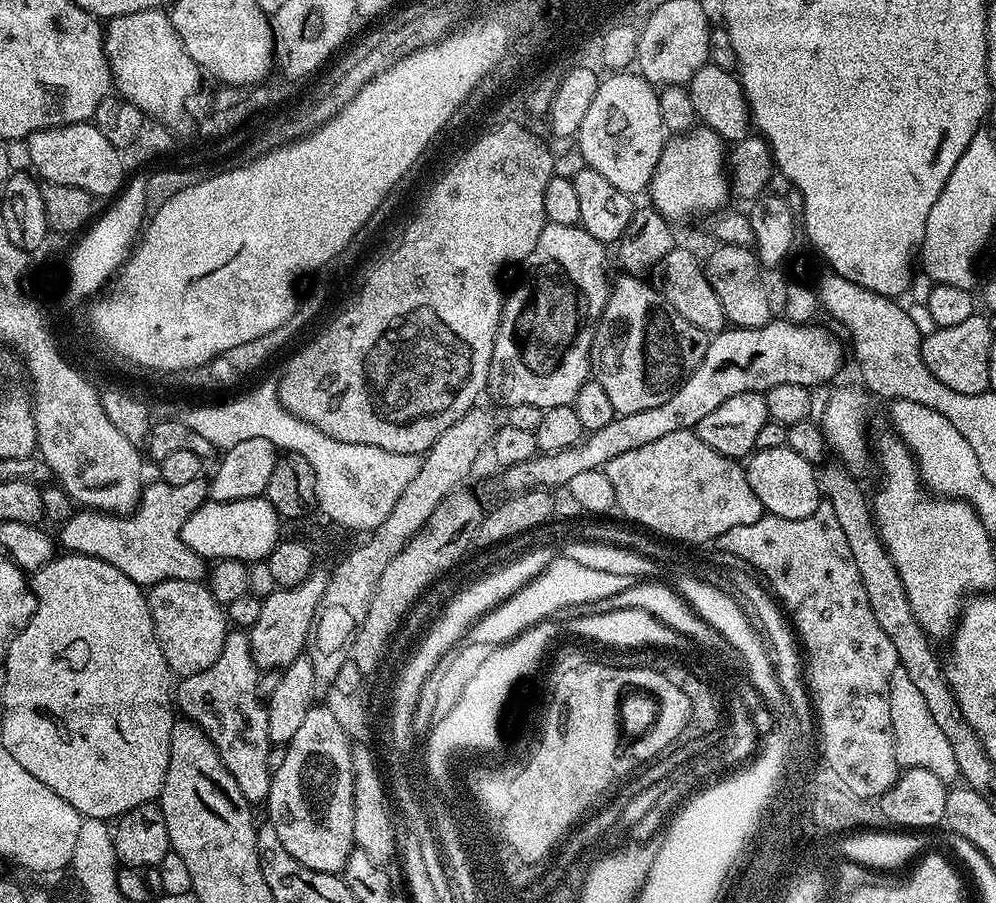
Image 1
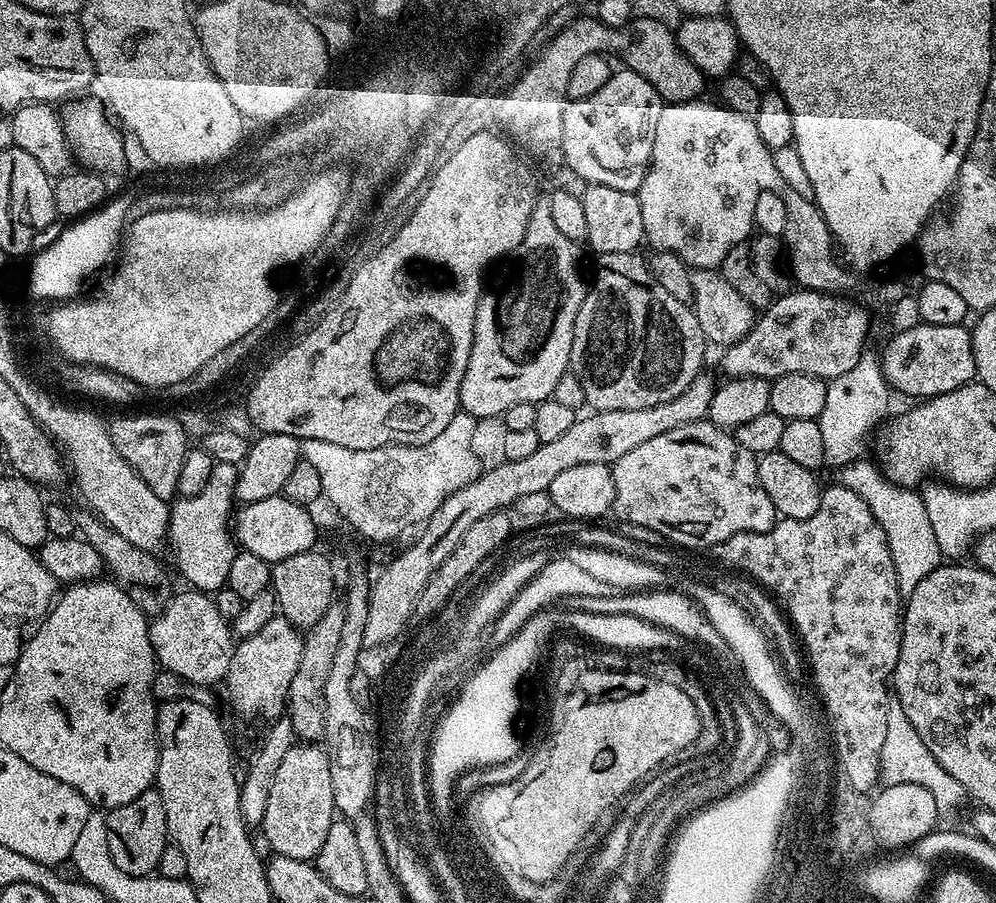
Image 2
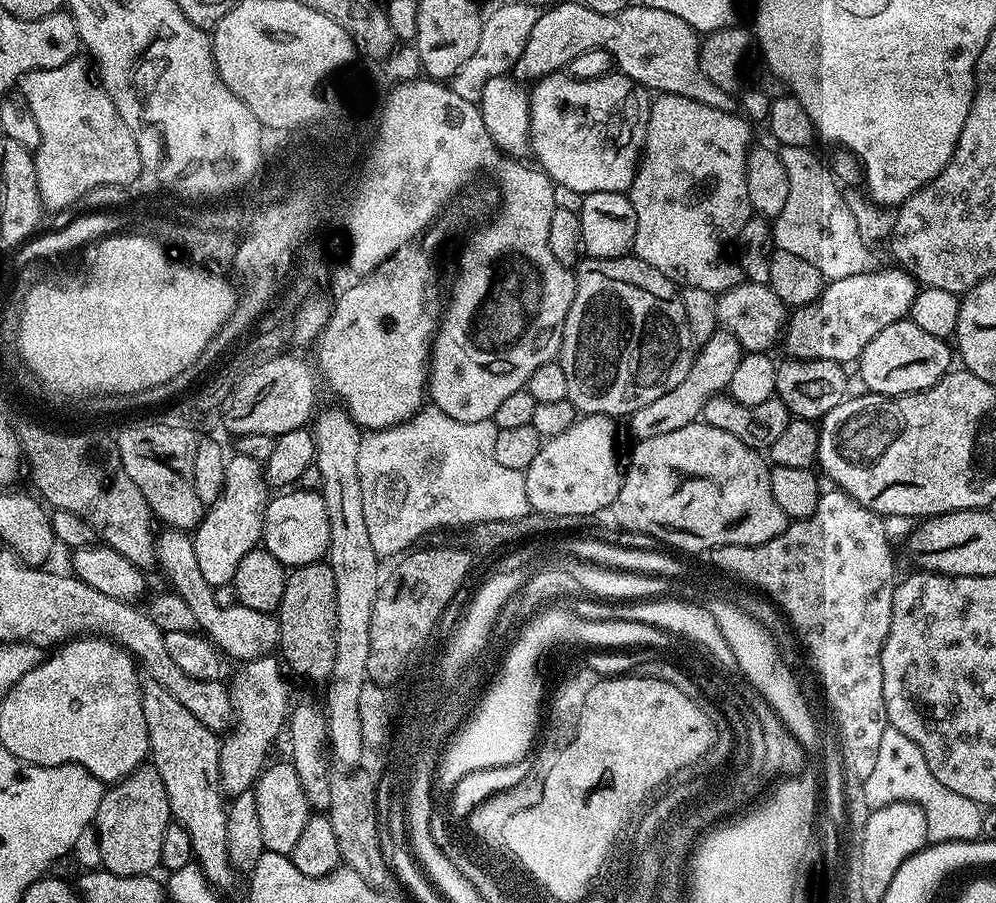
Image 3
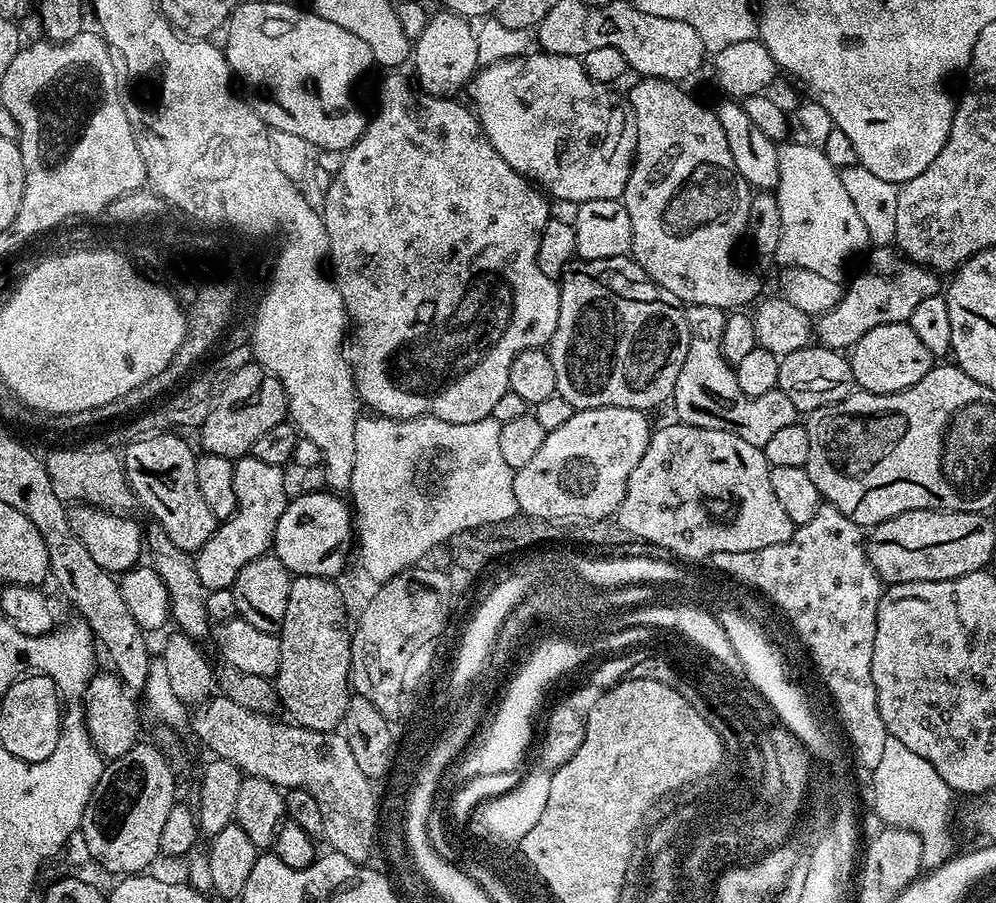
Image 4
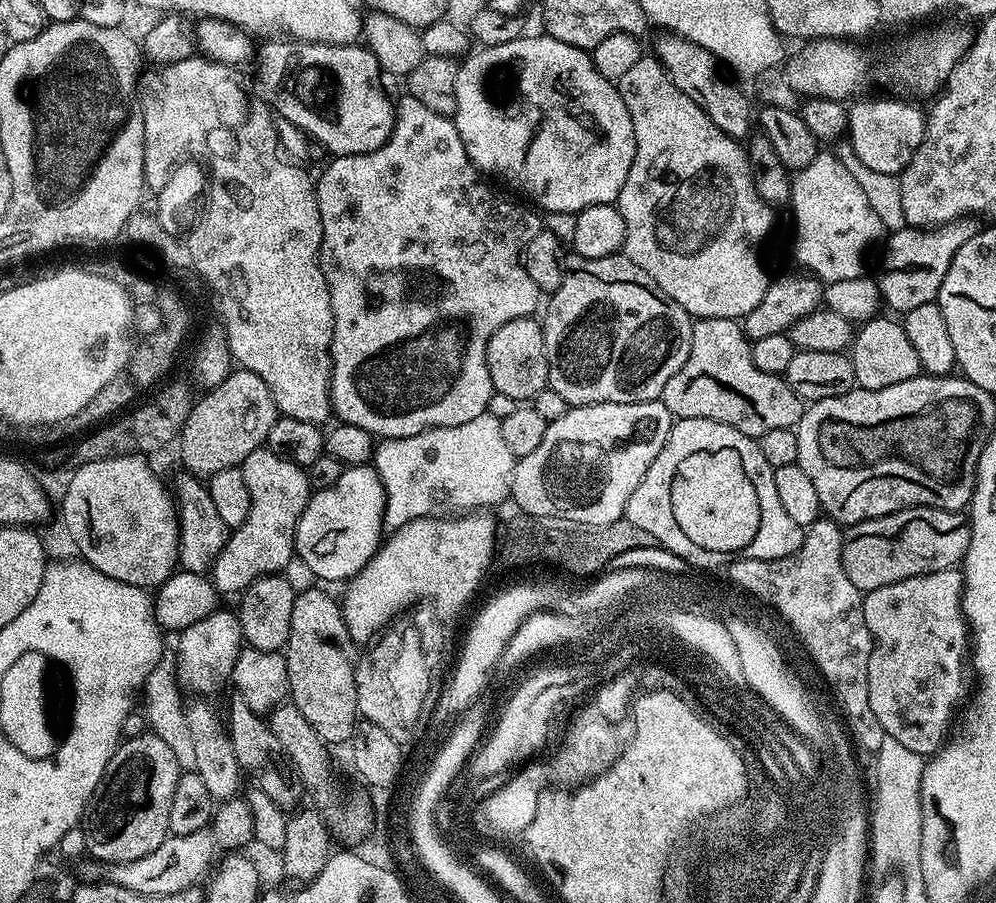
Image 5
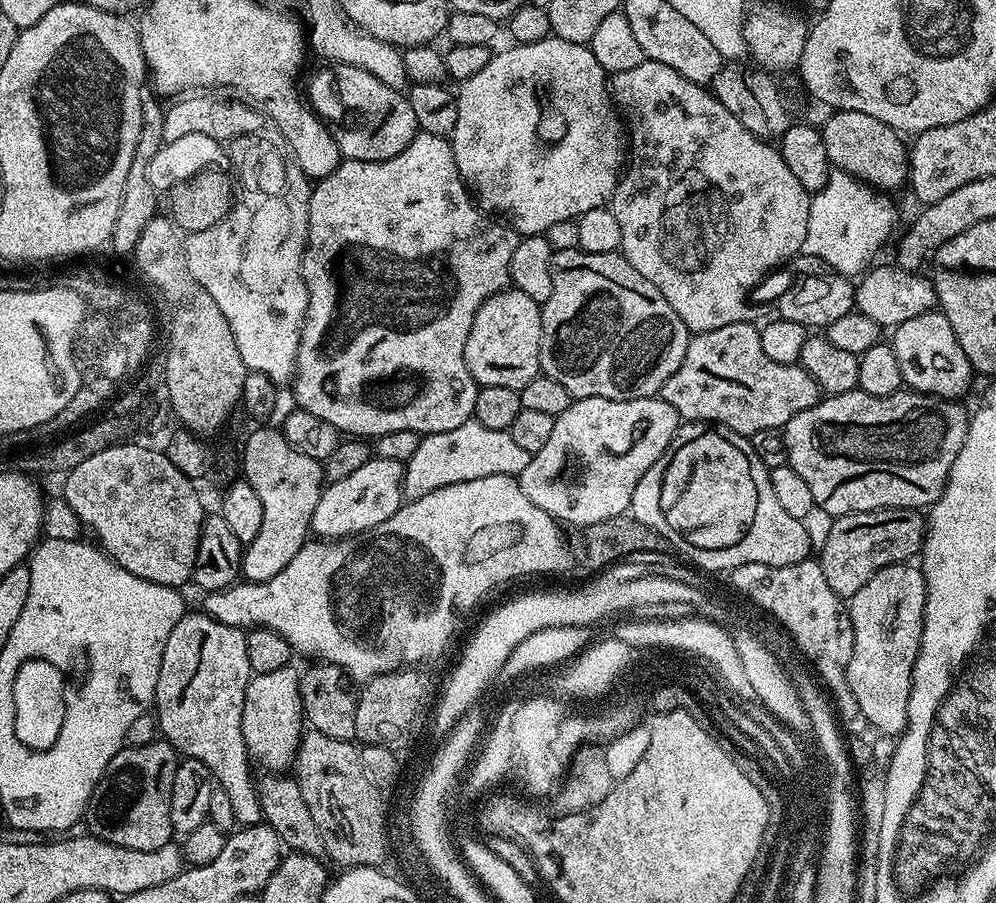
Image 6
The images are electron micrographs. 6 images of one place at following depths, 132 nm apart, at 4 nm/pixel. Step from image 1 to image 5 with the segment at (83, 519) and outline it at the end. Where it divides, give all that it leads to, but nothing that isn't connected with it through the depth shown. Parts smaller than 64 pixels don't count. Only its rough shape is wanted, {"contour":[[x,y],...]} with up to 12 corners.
{"contour":[[254,450],[240,469],[250,514],[210,569],[243,594],[294,560],[307,471]]}

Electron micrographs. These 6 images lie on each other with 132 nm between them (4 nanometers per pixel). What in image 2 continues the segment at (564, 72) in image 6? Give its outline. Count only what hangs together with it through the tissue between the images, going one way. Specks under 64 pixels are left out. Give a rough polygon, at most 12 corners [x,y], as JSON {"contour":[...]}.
{"contour":[[613,71],[565,103],[563,163],[639,193],[662,101]]}

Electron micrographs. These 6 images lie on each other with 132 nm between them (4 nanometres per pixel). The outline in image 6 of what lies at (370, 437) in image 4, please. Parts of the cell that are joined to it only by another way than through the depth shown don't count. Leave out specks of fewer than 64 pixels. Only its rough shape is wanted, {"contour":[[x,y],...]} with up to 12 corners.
{"contour":[[473,418],[429,432],[404,464],[415,498],[519,477],[530,454]]}

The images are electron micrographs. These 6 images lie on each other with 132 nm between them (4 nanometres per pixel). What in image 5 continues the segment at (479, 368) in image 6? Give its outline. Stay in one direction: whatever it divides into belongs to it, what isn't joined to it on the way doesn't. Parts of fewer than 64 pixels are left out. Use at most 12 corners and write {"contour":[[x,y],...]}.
{"contour":[[541,321],[498,326],[486,362],[495,391],[518,402],[548,387]]}

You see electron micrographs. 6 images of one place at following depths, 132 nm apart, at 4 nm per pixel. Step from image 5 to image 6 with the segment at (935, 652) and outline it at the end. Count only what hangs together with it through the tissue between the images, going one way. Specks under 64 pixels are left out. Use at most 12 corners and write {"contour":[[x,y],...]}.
{"contour":[[891,564],[847,601],[848,685],[882,736],[908,726],[926,582]]}

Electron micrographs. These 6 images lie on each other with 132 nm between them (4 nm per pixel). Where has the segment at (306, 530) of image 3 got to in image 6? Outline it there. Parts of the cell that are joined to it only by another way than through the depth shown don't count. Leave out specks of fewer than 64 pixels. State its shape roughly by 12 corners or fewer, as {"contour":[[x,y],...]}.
{"contour":[[380,456],[321,491],[311,535],[367,534],[404,499],[404,464]]}

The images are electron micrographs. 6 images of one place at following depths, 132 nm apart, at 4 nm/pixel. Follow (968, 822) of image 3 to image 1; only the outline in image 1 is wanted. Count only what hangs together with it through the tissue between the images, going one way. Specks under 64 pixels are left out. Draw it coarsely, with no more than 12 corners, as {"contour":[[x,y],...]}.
{"contour":[[898,666],[888,701],[897,762],[945,782],[960,771],[926,698]]}

